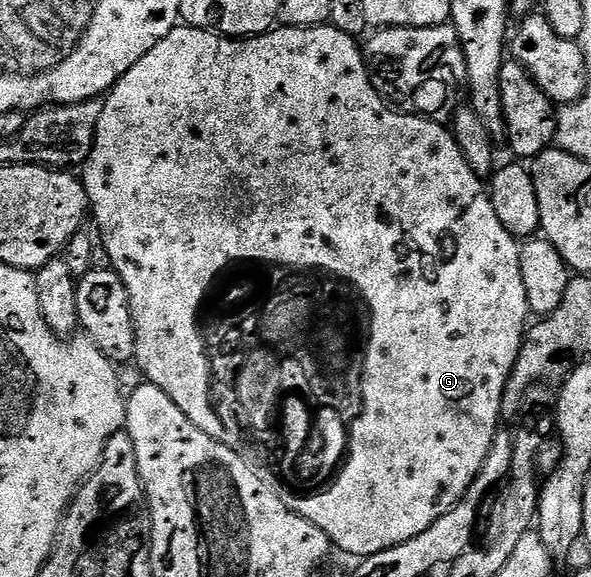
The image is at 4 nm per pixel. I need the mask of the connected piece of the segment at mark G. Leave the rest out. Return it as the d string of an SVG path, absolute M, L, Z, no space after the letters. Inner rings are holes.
M178 25L171 33L167 33L167 37L159 41L159 45L155 45L155 49L151 49L151 53L139 57L139 61L135 61L135 65L131 65L131 69L123 73L123 77L115 84L113 90L104 96L103 102L105 108L99 117L93 148L83 164L85 170L83 182L89 198L92 222L93 219L97 222L95 231L99 236L103 255L105 251L106 257L109 258L108 266L116 271L123 285L127 285L130 311L135 325L135 363L144 378L159 389L163 389L163 393L167 393L167 397L171 397L171 401L175 401L175 405L179 405L179 409L187 413L189 420L199 425L199 429L203 429L203 433L207 433L207 437L215 441L219 441L220 438L245 439L245 435L249 435L249 427L257 427L257 447L253 447L253 455L257 455L257 467L261 467L261 475L265 475L265 467L269 467L269 475L273 475L273 479L268 479L267 485L271 485L275 493L285 494L285 504L292 511L311 521L311 525L319 525L319 529L323 529L323 533L329 535L329 542L336 550L338 547L349 555L357 555L356 557L383 553L387 549L398 547L403 541L411 541L411 537L423 533L423 529L427 529L439 517L453 510L456 503L467 493L471 481L479 477L479 469L483 469L483 461L487 461L487 453L491 449L493 438L497 436L499 430L497 422L500 421L501 415L503 416L501 405L503 393L509 374L517 368L517 358L521 352L521 342L525 339L531 312L527 301L527 289L523 289L523 273L519 273L521 248L518 240L514 239L511 233L507 233L507 229L503 229L503 221L495 217L490 192L486 184L485 187L481 184L484 183L482 176L474 173L471 165L467 165L452 130L444 122L434 121L419 114L402 113L390 106L372 83L362 44L354 36L343 33L332 25L311 29L278 26L272 31L266 31L264 35L252 37L226 37L218 35L215 31ZM207 363L221 363L221 371L229 371L225 363L233 363L234 368L237 368L237 363L289 363L289 387L281 387L281 383L277 383L273 391L277 391L277 399L285 399L285 391L289 391L289 399L297 395L297 403L309 403L309 407L297 407L297 415L293 415L293 411L289 411L289 415L281 415L277 407L261 403L261 415L257 415L257 423L253 423L253 407L242 407L235 401L230 407L225 407L225 429L222 430L221 423L217 423L217 419L214 419L213 413L209 411L205 396L208 386ZM309 375L313 375L313 399L305 395L305 391L309 391ZM309 415L313 415L313 423L317 423L317 427L297 427L297 423L309 423Z

